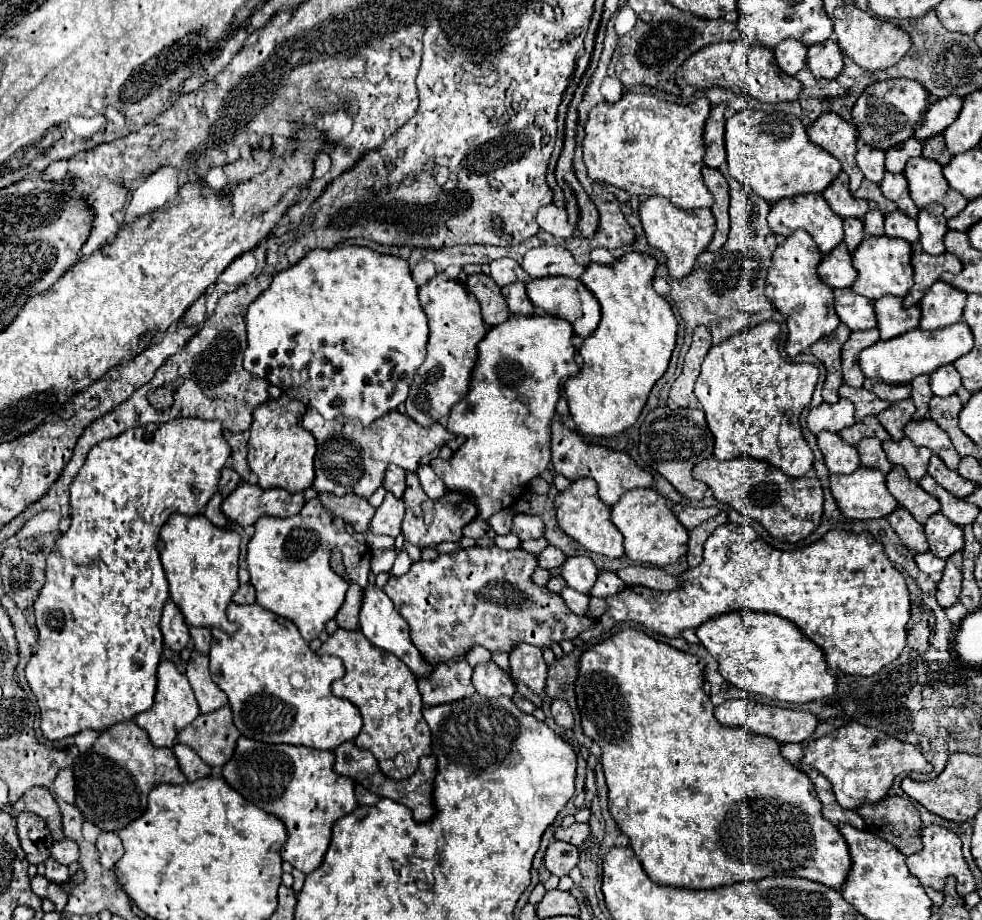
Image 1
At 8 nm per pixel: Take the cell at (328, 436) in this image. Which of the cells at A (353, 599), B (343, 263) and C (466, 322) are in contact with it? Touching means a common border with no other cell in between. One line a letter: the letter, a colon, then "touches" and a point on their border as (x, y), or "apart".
A: apart
B: touches (350, 417)
C: touches (421, 424)

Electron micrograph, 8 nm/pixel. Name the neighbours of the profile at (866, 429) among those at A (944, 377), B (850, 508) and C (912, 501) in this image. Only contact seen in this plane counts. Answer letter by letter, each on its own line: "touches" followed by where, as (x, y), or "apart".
A: apart
B: apart
C: apart

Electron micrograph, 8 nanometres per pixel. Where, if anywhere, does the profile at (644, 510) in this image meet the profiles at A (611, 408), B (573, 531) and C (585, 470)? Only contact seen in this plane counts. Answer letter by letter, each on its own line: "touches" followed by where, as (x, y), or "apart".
A: apart
B: touches (618, 530)
C: touches (629, 490)

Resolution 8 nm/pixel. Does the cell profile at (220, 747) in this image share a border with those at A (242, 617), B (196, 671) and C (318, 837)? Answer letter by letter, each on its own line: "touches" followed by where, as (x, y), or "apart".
A: touches (233, 719)
B: touches (214, 710)
C: touches (233, 754)

